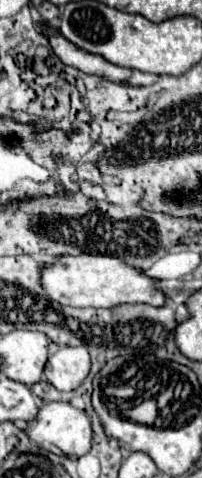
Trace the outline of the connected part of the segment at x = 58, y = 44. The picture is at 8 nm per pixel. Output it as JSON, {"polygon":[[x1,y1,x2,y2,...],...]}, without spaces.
{"polygon":[[50,36,50,44,56,52,56,56,72,68,78,68,86,74,100,74,102,78,108,78,112,82,126,82,126,78,130,76,128,68,110,64,108,60,104,60,102,56,84,52,80,48,76,48,72,42,68,42,64,36]]}

